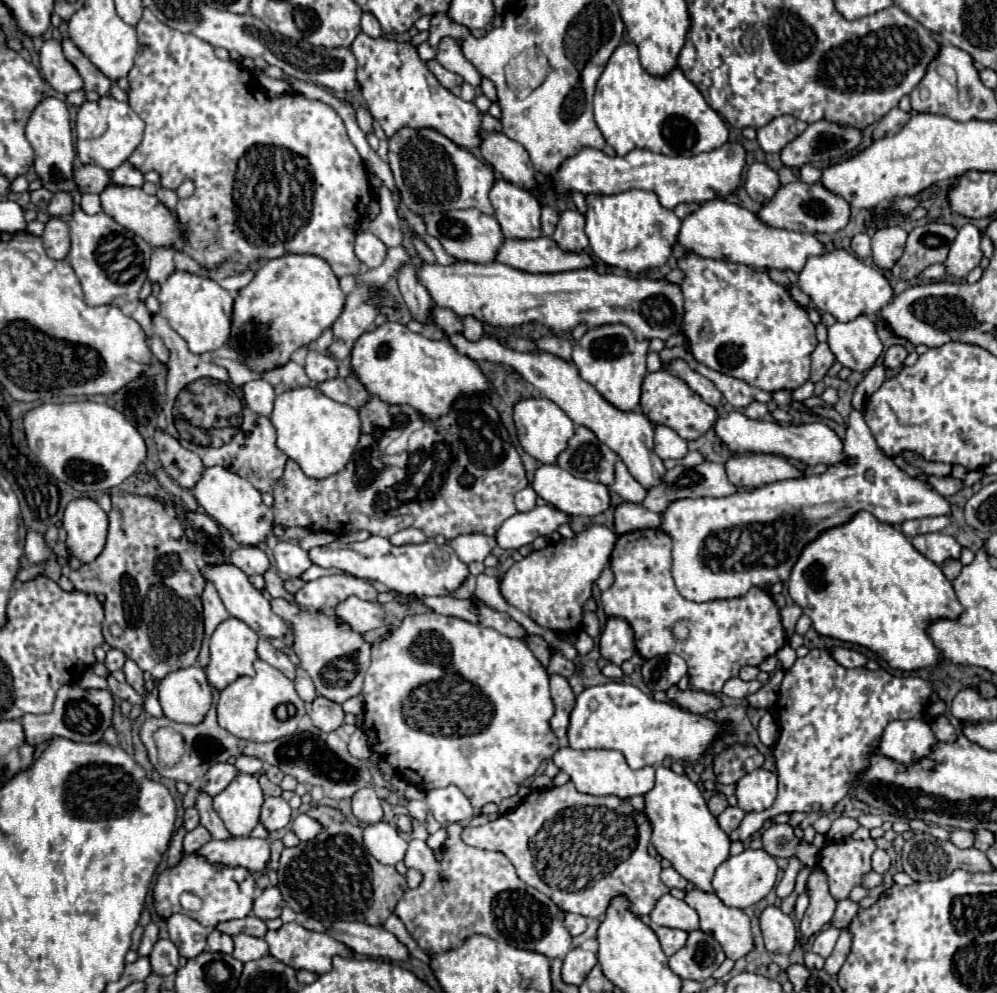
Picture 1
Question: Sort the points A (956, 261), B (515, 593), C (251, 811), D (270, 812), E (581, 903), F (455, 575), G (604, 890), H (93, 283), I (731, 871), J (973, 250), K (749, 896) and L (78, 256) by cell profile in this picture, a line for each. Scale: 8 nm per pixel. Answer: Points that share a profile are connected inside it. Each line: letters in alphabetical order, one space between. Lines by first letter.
A J
B
C
D
E G
F
H L
I K

